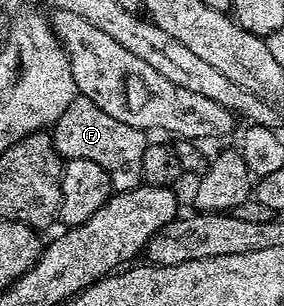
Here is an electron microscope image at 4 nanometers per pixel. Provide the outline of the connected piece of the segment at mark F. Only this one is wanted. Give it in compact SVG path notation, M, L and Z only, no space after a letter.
M78 95L73 99L73 103L69 103L69 107L65 107L65 111L53 126L55 150L59 152L59 156L64 159L89 159L92 163L97 163L97 167L103 168L105 175L109 175L115 193L127 192L144 184L141 159L145 159L145 151L149 144L147 137L148 134L144 130L129 127L129 123L120 123L117 119L105 115L105 111L97 107L97 103Z

